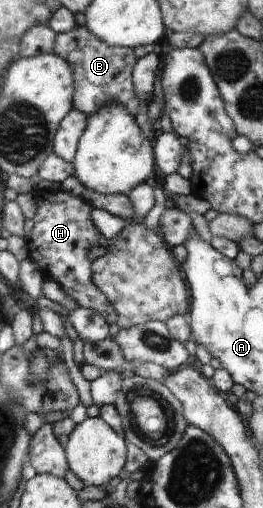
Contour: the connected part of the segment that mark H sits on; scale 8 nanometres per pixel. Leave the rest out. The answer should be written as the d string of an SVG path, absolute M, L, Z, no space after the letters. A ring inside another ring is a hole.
M59 189L56 192L35 192L37 212L31 237L27 239L28 258L42 271L42 276L59 285L59 289L77 303L79 307L92 309L105 317L108 324L116 323L118 313L114 305L91 281L91 261L87 257L89 247L99 245L95 225L91 223L91 207L81 196Z

